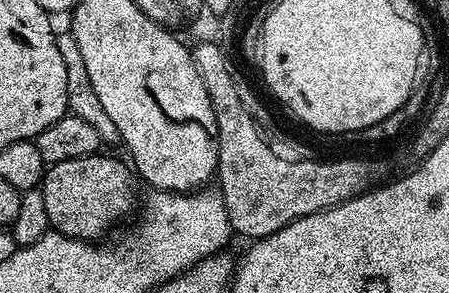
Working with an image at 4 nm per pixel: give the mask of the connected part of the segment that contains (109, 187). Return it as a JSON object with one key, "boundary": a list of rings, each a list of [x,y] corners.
{"boundary":[[[99,152],[90,154],[88,157],[78,159],[66,159],[66,163],[49,165],[44,171],[44,180],[40,182],[38,188],[42,195],[42,200],[46,203],[46,219],[49,226],[55,232],[73,237],[79,241],[99,242],[103,233],[108,233],[112,225],[116,225],[132,209],[132,204],[136,201],[136,185],[134,173],[127,164],[124,165],[116,157],[100,157]]]}

